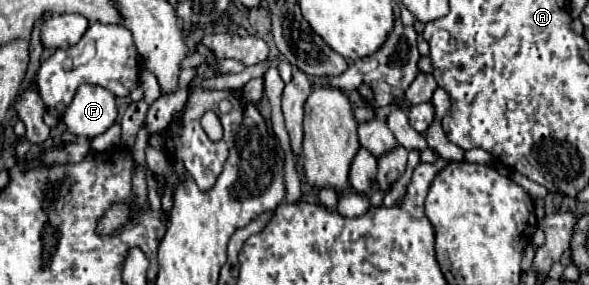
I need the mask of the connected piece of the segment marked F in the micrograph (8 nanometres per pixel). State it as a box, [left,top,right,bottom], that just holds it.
[63,85,117,139]

